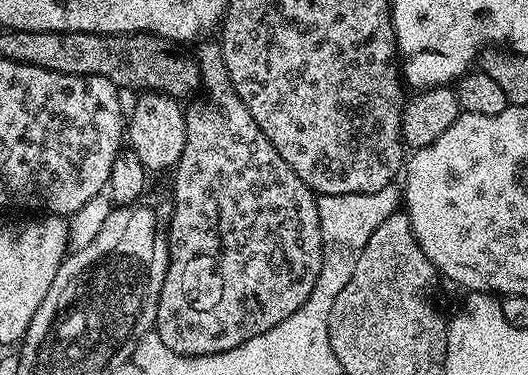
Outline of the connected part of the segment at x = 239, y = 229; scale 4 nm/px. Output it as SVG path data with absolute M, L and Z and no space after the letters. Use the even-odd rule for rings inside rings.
M203 41L198 44L199 52L194 52L193 58L199 65L199 81L201 84L201 96L203 99L196 98L190 108L185 111L185 149L181 157L176 161L173 168L175 184L171 187L171 195L175 198L175 204L171 207L171 227L166 228L167 232L167 272L165 281L161 285L159 301L155 304L157 317L153 328L156 335L161 337L165 349L173 349L173 353L178 355L212 355L213 353L225 353L229 349L237 349L245 341L265 333L265 329L273 329L285 321L313 293L313 285L317 285L317 277L325 265L323 253L323 238L321 237L321 221L317 217L317 196L289 165L273 149L269 137L261 133L257 121L245 109L239 94L235 92L233 81L229 77L229 69L223 60L223 48L218 42L207 43Z

